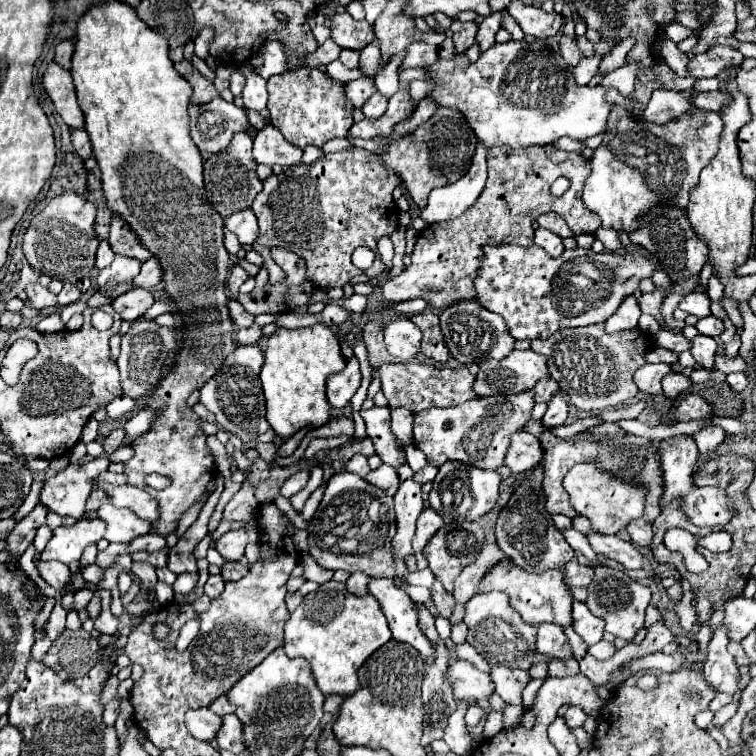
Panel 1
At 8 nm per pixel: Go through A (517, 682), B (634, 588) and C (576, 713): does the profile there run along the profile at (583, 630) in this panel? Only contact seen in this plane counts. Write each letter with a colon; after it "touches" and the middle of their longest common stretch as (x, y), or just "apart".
A: apart
B: touches (595, 615)
C: apart

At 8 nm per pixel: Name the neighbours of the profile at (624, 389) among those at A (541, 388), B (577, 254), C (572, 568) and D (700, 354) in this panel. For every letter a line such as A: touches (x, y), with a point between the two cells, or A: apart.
A: touches (555, 380)
B: touches (567, 327)
C: apart
D: apart

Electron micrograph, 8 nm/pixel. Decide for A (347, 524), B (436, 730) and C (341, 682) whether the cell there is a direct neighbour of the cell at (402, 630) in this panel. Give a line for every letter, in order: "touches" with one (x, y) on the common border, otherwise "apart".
A: touches (381, 576)
B: touches (434, 658)
C: touches (382, 612)

